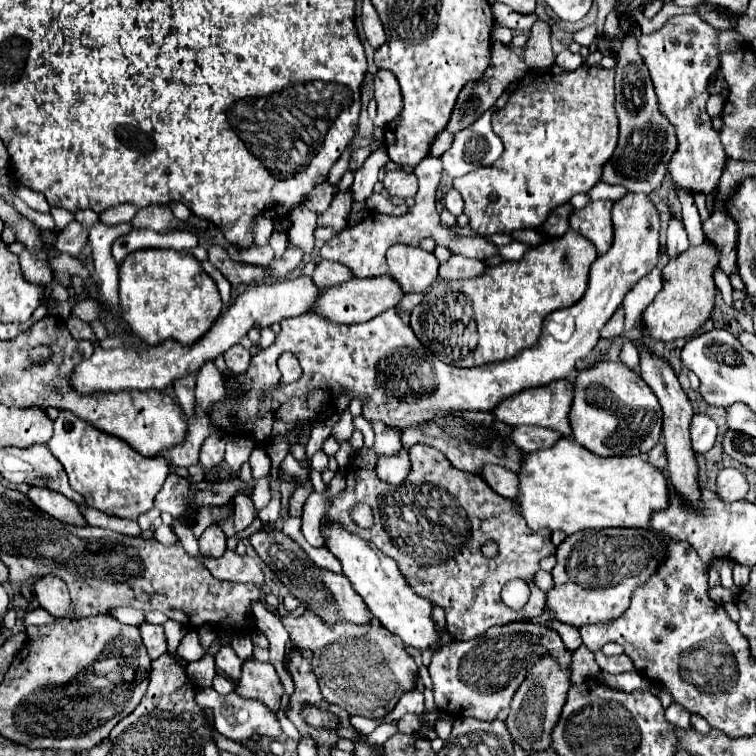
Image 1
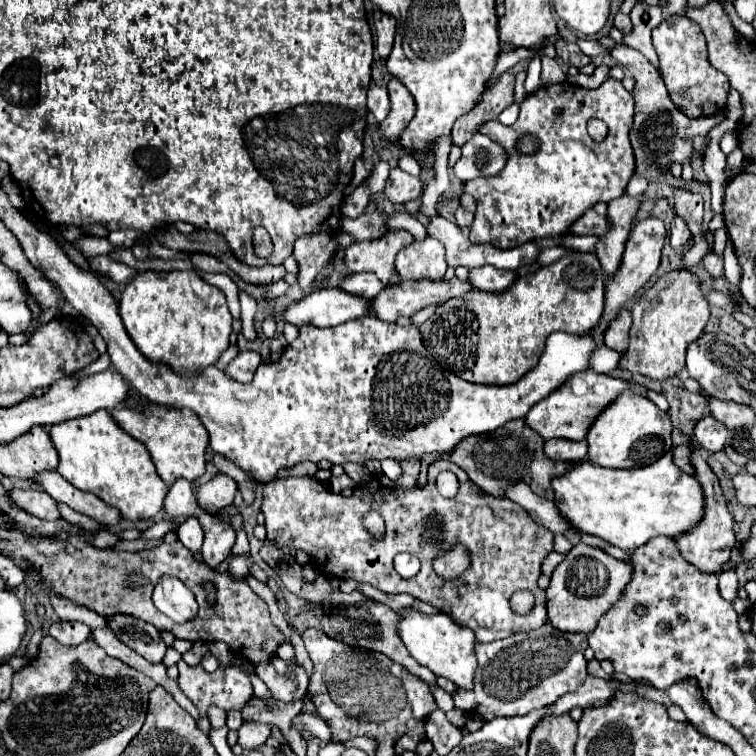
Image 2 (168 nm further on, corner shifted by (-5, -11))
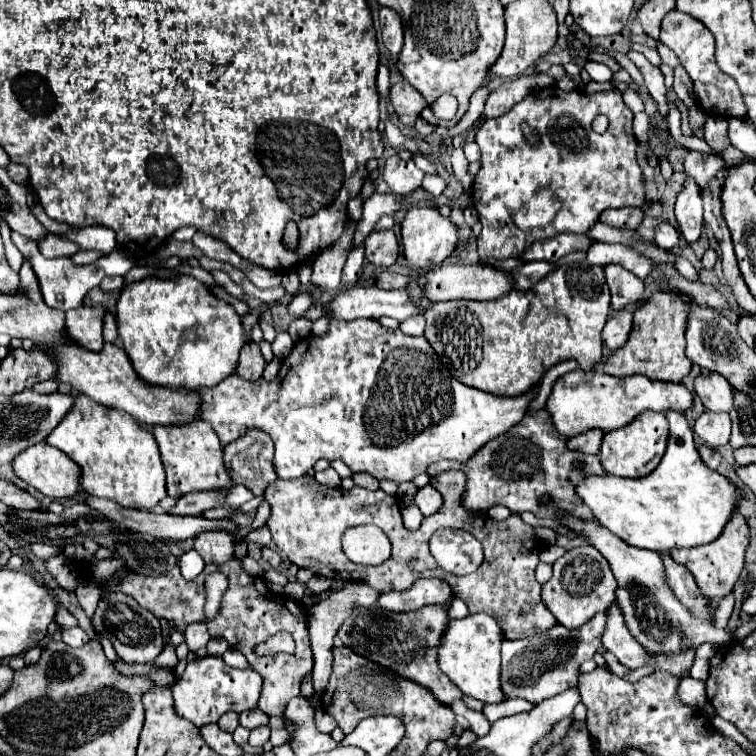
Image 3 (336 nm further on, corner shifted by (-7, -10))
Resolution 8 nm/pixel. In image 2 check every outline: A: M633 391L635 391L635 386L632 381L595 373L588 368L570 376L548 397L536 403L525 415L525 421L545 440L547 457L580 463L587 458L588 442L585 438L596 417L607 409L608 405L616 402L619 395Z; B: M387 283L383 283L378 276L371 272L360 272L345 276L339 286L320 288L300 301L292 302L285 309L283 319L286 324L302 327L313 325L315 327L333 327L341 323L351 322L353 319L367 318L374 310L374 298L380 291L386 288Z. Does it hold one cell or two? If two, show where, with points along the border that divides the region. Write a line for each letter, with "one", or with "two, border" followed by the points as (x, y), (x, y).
A: two, border (545, 440), (558, 437), (584, 440)
B: two, border (339, 285), (341, 288), (352, 293), (366, 295), (373, 299)

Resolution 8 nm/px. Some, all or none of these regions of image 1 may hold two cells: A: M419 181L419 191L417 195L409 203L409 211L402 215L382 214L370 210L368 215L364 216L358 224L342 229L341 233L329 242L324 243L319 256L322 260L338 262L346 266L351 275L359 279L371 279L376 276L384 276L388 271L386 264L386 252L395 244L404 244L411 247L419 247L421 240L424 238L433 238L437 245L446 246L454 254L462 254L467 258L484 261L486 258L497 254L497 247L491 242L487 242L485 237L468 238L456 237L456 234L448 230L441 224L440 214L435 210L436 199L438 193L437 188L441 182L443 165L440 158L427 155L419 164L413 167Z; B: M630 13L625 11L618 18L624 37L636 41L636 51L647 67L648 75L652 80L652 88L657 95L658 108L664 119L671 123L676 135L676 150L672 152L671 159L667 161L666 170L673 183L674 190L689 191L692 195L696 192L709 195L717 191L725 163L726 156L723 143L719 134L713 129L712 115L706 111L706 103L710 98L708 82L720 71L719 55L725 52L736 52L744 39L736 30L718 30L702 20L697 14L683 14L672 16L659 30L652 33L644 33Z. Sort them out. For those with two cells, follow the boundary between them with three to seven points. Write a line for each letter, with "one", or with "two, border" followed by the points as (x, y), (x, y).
A: one
B: one

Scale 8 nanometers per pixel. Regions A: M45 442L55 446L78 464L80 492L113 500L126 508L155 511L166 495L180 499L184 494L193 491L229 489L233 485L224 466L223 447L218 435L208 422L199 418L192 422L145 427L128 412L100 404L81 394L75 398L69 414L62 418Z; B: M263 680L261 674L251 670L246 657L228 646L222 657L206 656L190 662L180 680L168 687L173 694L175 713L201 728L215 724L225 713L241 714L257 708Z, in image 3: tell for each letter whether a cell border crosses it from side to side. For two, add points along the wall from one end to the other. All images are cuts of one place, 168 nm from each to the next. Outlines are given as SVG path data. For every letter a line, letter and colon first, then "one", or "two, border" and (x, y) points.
A: two, border (147, 427), (156, 442), (160, 454), (167, 494)
B: two, border (222, 657), (231, 667), (250, 669)

